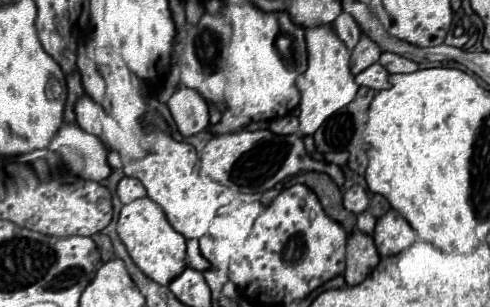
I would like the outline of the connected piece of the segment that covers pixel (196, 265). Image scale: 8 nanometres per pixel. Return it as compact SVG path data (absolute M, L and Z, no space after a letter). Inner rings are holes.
M188 240L188 250L186 250L186 254L188 254L188 266L190 266L190 268L194 268L194 270L198 270L198 272L210 270L210 262L202 256L200 246L198 246L198 240Z

